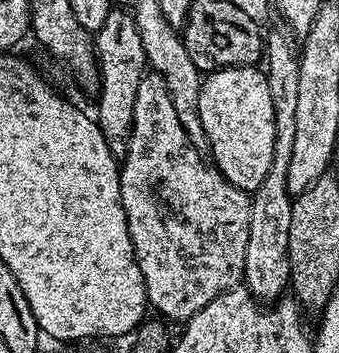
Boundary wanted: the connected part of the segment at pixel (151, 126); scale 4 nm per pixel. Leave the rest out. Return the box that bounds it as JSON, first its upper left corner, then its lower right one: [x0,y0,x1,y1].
[118,71,251,321]

